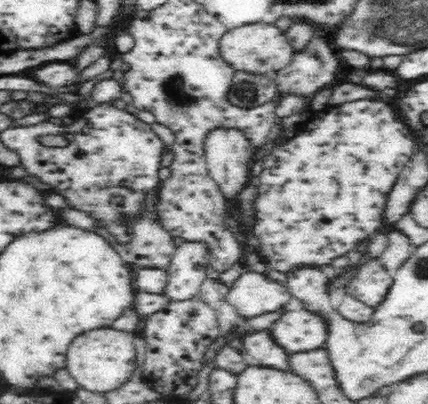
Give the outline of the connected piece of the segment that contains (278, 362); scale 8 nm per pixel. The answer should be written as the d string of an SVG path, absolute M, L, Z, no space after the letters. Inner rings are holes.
M266 331L252 332L241 337L246 367L268 367L288 371L286 352L270 341Z

